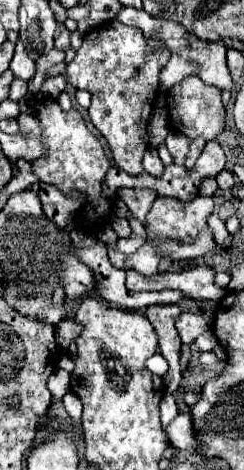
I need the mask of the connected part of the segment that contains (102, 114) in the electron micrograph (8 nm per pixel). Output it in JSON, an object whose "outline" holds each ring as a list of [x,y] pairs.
{"outline":[[[110,21],[84,35],[76,57],[66,67],[70,83],[92,93],[92,105],[88,109],[90,121],[108,141],[114,165],[126,173],[140,174],[144,171],[142,155],[148,149],[148,117],[158,91],[160,69],[168,59],[168,49],[146,53],[146,39],[138,27]]]}

